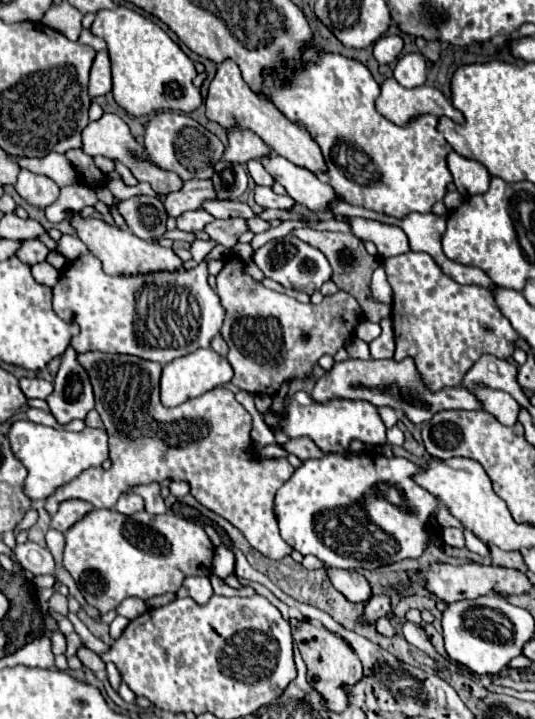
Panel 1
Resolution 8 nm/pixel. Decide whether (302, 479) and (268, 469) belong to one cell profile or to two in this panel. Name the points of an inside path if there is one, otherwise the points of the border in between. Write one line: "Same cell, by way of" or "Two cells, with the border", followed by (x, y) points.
Two cells, with the border (294, 549), (283, 540), (279, 530), (278, 516), (276, 515), (276, 493), (291, 478), (296, 469)

